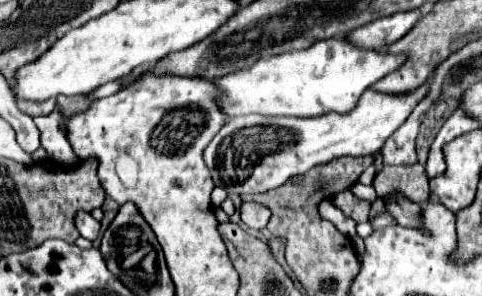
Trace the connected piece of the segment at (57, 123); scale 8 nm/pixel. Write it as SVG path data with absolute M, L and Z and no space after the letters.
M57 105L51 115L35 117L33 121L41 131L41 143L43 143L43 149L49 153L49 157L53 157L57 163L63 163L65 167L73 167L75 161L79 159L69 147L69 141L65 139L65 133L61 129L61 121L63 121L61 107Z

